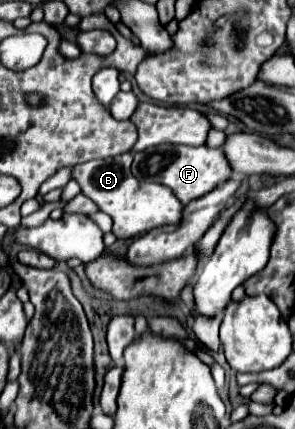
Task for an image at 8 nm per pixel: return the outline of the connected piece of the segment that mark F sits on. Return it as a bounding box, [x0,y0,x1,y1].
[133,145,233,205]

